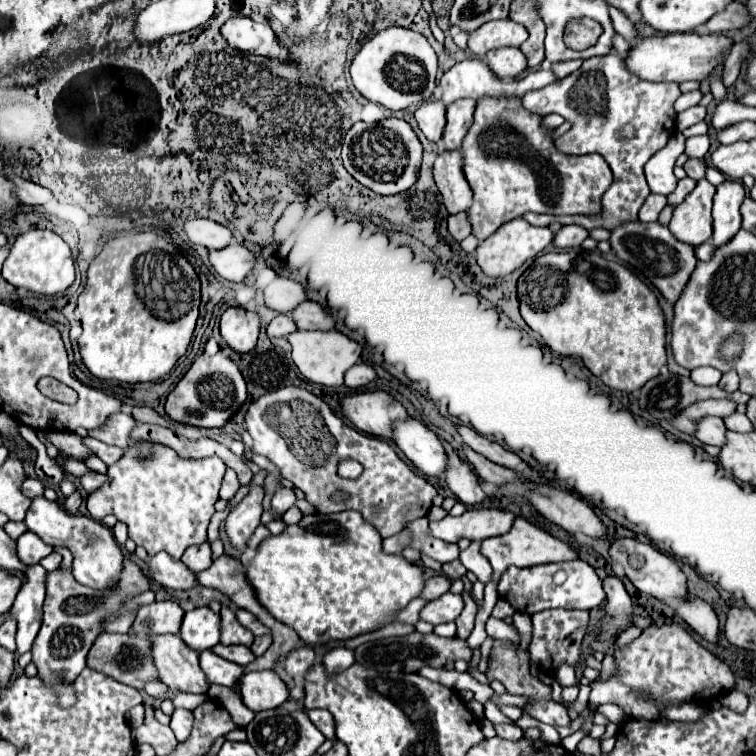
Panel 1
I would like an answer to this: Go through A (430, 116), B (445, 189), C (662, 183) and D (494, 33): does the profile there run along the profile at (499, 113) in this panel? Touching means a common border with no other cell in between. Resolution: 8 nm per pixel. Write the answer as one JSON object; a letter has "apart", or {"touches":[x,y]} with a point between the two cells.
{"A":"apart","B":{"touches":[465,180]},"C":"apart","D":"apart"}

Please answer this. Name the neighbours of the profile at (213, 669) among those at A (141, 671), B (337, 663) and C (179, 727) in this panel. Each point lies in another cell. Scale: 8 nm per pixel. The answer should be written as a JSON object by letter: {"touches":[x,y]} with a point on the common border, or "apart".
{"A":"apart","B":"apart","C":"apart"}

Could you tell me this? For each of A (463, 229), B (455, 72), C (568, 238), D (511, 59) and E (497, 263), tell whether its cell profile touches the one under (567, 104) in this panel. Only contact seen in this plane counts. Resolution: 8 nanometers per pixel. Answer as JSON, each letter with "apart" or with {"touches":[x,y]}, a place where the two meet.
{"A":"apart","B":{"touches":[539,88]},"C":{"touches":[576,225]},"D":"apart","E":{"touches":[532,224]}}

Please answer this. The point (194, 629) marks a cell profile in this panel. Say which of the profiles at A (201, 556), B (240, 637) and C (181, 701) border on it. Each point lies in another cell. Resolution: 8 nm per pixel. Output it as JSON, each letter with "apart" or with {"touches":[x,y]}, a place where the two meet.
{"A":"apart","B":{"touches":[220,627]},"C":"apart"}

